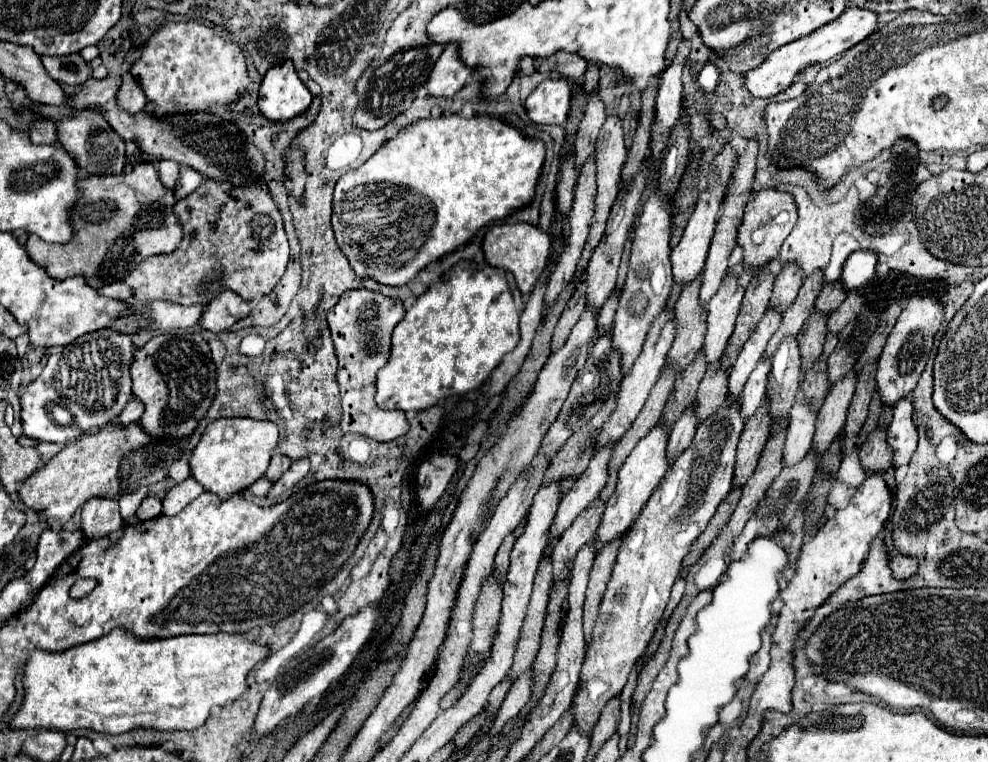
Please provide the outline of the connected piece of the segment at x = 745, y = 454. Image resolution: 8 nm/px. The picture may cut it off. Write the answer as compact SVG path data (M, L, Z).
M764 399L764 407L760 407L760 411L748 421L748 427L744 427L740 435L732 489L744 487L746 481L752 477L758 457L768 441L768 431L770 431L770 413L768 413L768 399Z

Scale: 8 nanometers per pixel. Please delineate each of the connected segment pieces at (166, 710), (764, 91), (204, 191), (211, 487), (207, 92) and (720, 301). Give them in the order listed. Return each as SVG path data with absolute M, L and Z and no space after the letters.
M118 627L112 633L76 645L68 651L34 651L22 675L24 701L12 717L12 729L94 729L120 735L132 729L192 731L200 727L212 707L236 701L244 693L244 679L252 667L268 657L268 649L240 633L180 635L168 639L140 639L132 631Z
M846 5L844 13L840 17L836 17L832 23L826 23L824 27L820 27L816 33L792 41L786 47L780 47L776 51L772 51L762 65L754 67L752 71L744 73L744 87L748 89L748 93L752 97L760 97L760 99L770 99L774 95L778 95L780 91L784 91L794 77L798 75L798 71L816 65L816 63L826 63L842 53L846 53L848 49L852 49L854 45L858 45L860 41L864 41L868 35L872 35L878 27L878 15L874 11L868 9L860 9L856 5Z
M206 179L194 193L176 199L174 215L184 231L174 253L152 255L124 277L138 303L162 299L178 305L206 305L206 285L230 289L250 301L268 295L284 275L290 253L282 215L260 185L234 187L230 181Z
M216 419L204 429L200 443L190 453L192 477L204 485L206 491L218 497L228 497L236 491L244 491L254 481L258 481L268 465L272 451L278 443L278 427L272 421L254 419Z
M182 21L182 23L166 23L162 25L152 37L146 41L142 55L132 65L132 77L138 87L144 91L148 105L152 107L154 117L166 117L176 113L210 113L216 105L218 107L232 107L248 89L250 77L246 69L246 57L242 49L214 31L212 27L196 21Z
M726 275L720 285L718 295L708 303L708 329L704 335L704 359L706 367L712 367L724 353L724 347L734 331L734 321L738 317L740 301L744 297L744 287L738 285L736 277Z

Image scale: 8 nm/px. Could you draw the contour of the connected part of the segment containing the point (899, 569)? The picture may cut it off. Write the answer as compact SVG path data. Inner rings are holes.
M888 549L888 563L892 567L892 577L894 579L908 579L918 569L916 559L906 559L896 549Z

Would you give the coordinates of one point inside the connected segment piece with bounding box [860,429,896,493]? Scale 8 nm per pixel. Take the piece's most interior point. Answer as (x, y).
(876, 457)

